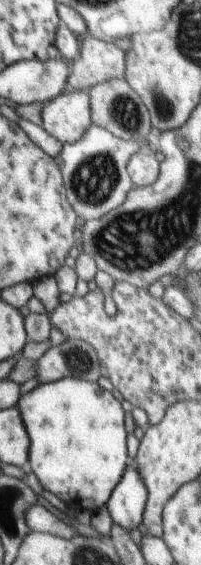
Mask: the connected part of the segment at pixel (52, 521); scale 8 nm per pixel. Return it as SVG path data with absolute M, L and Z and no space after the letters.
M38 501L25 511L24 519L30 531L49 533L66 539L79 535L76 530L64 524Z

